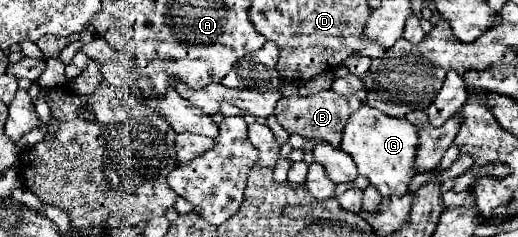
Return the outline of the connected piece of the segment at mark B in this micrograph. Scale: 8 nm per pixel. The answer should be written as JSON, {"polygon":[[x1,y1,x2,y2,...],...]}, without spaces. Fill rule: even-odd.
{"polygon":[[323,90,309,98,299,98,299,96,281,98,275,106,275,118,289,134,301,134,303,138,339,146,343,128,351,116,351,112,357,112,359,108,361,108,361,100,357,96,341,96,341,94,335,94,333,90]]}

